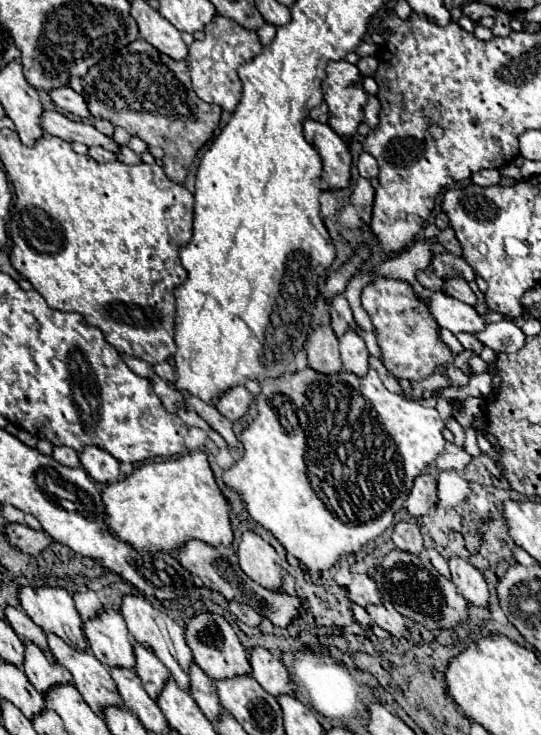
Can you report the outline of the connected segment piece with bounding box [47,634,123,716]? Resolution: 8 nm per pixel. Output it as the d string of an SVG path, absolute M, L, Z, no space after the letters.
M47 634L47 644L55 660L71 672L75 688L95 714L101 716L101 710L109 704L123 704L113 678L93 654L77 652L55 634Z

